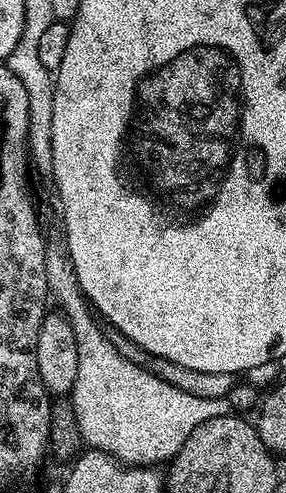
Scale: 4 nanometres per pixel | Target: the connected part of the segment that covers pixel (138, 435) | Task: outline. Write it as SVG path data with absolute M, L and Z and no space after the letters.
M46 244L45 274L49 297L57 300L56 308L65 314L67 323L71 323L71 332L75 334L75 343L79 347L79 375L75 375L71 400L82 442L88 448L103 451L115 460L122 461L124 465L157 467L162 464L160 461L172 462L183 443L187 443L191 431L195 431L195 427L207 423L207 419L224 417L230 412L226 398L199 399L199 395L187 395L187 391L179 391L179 387L171 387L171 383L163 383L163 379L151 375L145 366L131 363L131 359L119 355L112 340L107 335L105 337L93 319L94 312L81 290L81 284L73 270L73 260L64 244Z

